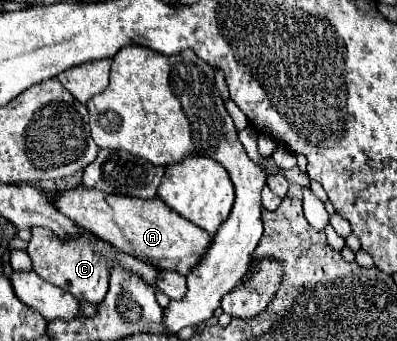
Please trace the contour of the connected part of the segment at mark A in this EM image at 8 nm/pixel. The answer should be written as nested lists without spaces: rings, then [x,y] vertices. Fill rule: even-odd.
[[[80,185],[66,191],[50,191],[50,199],[54,199],[54,205],[58,207],[58,211],[62,211],[62,215],[66,215],[78,227],[90,231],[92,235],[106,239],[118,251],[146,261],[156,269],[170,269],[180,275],[188,275],[188,271],[202,257],[212,239],[206,231],[166,207],[166,203],[162,203],[162,199],[158,197],[134,199],[102,193],[98,189],[88,189]]]

